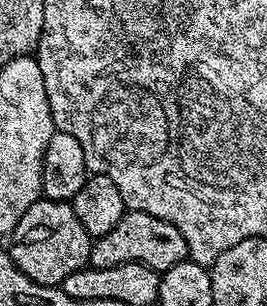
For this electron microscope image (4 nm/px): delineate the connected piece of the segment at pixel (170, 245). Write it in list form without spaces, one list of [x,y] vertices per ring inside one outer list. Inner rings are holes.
[[[124,211],[121,222],[117,222],[109,234],[94,237],[89,264],[92,268],[144,264],[162,274],[186,259],[187,243],[185,238],[181,238],[181,230],[177,230],[177,226],[161,222],[161,218],[153,218],[153,214]]]

